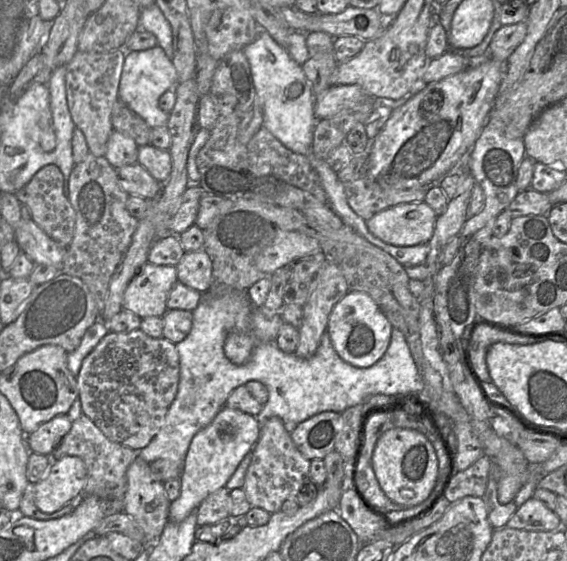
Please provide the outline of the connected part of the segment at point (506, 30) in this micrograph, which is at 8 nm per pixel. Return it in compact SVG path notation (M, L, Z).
M526 20L500 27L488 47L488 57L494 61L506 62L512 52L522 43L526 32Z

